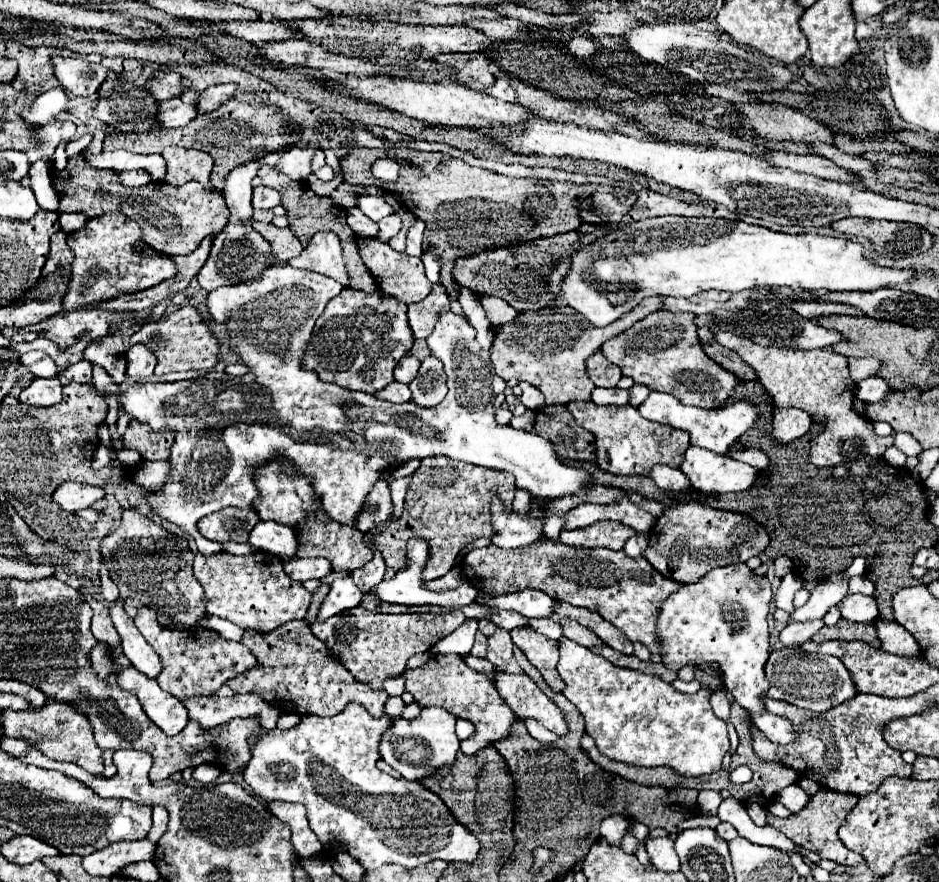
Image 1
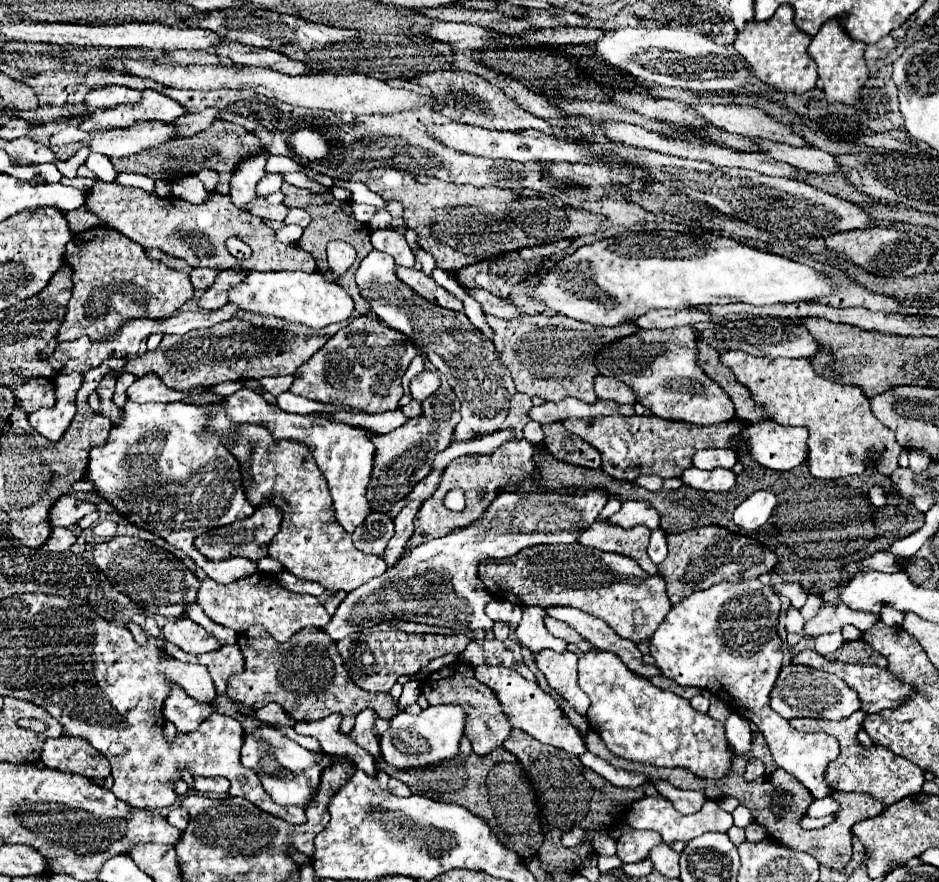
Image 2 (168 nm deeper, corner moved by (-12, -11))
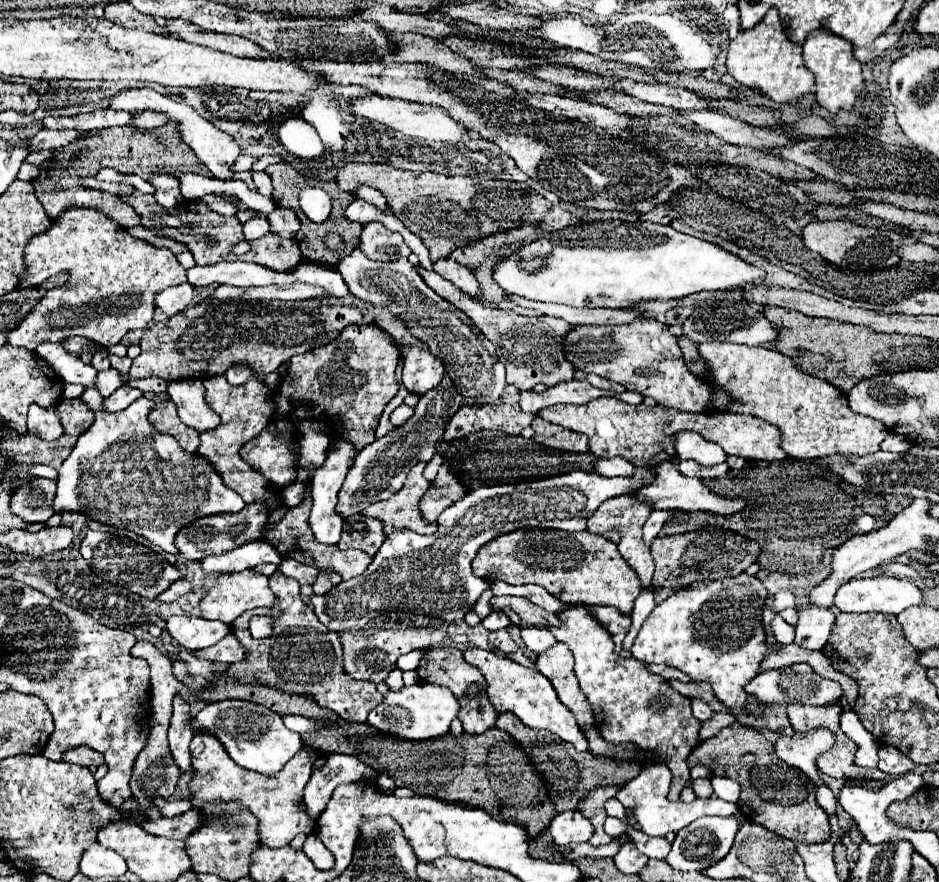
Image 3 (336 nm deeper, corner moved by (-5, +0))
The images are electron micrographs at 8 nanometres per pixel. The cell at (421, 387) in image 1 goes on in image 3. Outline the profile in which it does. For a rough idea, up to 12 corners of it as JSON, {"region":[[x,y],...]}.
{"region":[[453,383],[419,397],[403,425],[361,449],[339,513],[361,513],[401,489],[435,455],[461,407]]}

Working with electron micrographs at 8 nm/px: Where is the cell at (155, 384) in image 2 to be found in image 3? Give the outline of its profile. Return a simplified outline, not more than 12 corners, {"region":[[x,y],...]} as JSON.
{"region":[[123,385],[105,399],[107,411],[121,411],[143,395]]}

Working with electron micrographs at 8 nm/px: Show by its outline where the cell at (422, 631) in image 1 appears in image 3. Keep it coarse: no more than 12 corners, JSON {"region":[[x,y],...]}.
{"region":[[435,627],[341,633],[345,673],[369,679],[403,653],[437,647]]}

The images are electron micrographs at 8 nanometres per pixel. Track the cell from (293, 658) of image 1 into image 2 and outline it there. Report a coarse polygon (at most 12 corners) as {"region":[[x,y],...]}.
{"region":[[302,628],[238,634],[244,672],[226,696],[280,704],[294,720],[390,720],[390,694],[358,688],[336,642]]}

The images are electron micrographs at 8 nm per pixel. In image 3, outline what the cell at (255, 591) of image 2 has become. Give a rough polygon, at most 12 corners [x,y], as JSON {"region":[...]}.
{"region":[[219,575],[201,599],[205,619],[233,623],[247,609],[275,607],[267,577]]}

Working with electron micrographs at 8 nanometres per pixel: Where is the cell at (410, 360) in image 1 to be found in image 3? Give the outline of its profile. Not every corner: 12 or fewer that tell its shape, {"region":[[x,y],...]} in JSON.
{"region":[[399,347],[409,393],[433,389],[445,375],[427,349]]}

